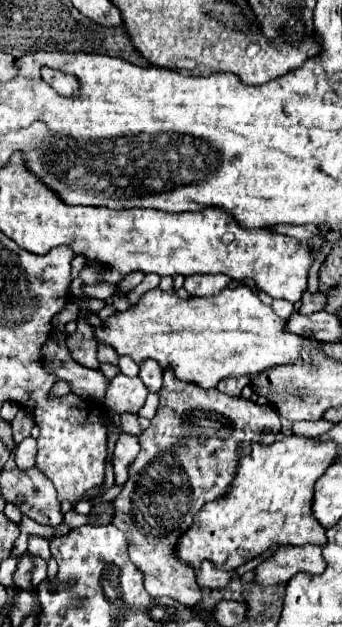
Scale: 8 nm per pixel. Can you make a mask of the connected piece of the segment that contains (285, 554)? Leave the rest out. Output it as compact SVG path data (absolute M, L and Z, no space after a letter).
M306 544L306 546L282 546L276 554L264 560L258 570L258 584L272 586L272 584L286 584L298 572L322 574L326 562L322 558L322 546Z

